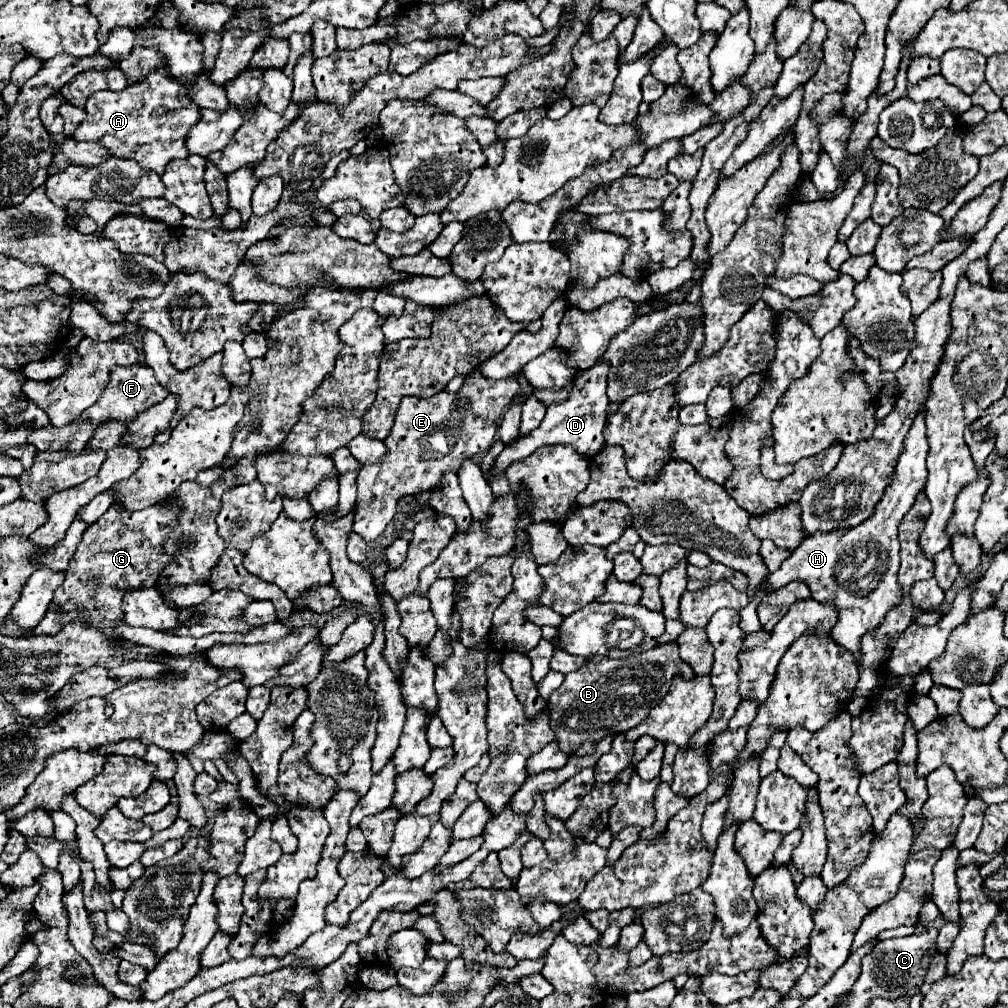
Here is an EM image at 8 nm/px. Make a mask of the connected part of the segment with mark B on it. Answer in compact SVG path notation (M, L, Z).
M675 642L659 644L649 652L633 652L627 658L607 658L607 656L591 656L583 662L583 666L577 672L571 672L565 676L563 684L551 694L547 702L547 710L551 712L551 728L555 732L555 738L559 740L559 748L563 752L571 754L579 750L585 742L599 742L603 736L613 732L625 732L627 728L633 728L641 724L649 710L655 708L661 698L667 694L673 676L683 676L685 680L691 680L695 676L693 668L679 658L679 648Z

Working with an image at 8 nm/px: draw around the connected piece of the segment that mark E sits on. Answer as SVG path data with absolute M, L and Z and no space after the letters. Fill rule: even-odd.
M475 368L463 382L459 392L437 392L431 398L403 396L393 428L385 438L389 448L383 464L365 464L357 476L357 504L353 530L365 540L375 540L395 516L399 498L425 494L435 488L447 470L457 472L467 458L487 452L495 440L495 432L503 412L521 392L517 378L487 378Z

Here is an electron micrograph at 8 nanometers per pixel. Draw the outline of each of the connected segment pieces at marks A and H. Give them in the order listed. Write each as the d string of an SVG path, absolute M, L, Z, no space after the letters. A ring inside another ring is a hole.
M149 72L141 82L127 86L121 92L99 90L85 104L87 118L75 130L75 140L101 140L115 156L135 160L143 170L157 174L165 172L169 160L187 158L185 136L199 120L199 106L187 96L187 90L161 72Z
M925 408L915 416L913 426L903 442L903 452L899 454L891 482L883 490L881 500L875 504L873 516L867 518L859 526L839 528L831 532L815 532L815 536L807 536L803 544L791 552L787 560L779 566L779 570L765 576L765 582L759 584L759 590L753 598L765 598L769 592L783 588L791 580L807 582L811 594L819 602L833 602L839 608L839 620L831 630L831 638L841 646L851 650L859 664L859 640L865 632L879 626L887 610L899 604L899 586L897 586L897 570L899 570L899 540L897 526L905 512L909 512L917 492L925 488L927 482L927 466L925 458L929 452L927 436L925 436ZM855 552L863 552L863 560L857 562ZM841 562L841 576L839 576Z

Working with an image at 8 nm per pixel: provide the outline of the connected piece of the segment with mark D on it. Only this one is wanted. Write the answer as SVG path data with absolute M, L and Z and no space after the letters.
M597 360L595 366L591 366L587 370L579 370L577 378L571 384L567 400L563 400L559 404L551 404L547 408L543 422L535 430L531 430L529 434L515 440L515 444L507 444L505 450L495 458L489 474L493 478L505 478L505 472L513 462L519 462L519 460L531 456L535 450L539 450L543 446L563 444L563 446L573 446L577 452L593 452L593 454L599 452L599 448L605 446L603 428L605 428L605 420L607 420L605 412L607 412L607 404L609 404L609 398L605 394L609 368L611 368L609 362Z

